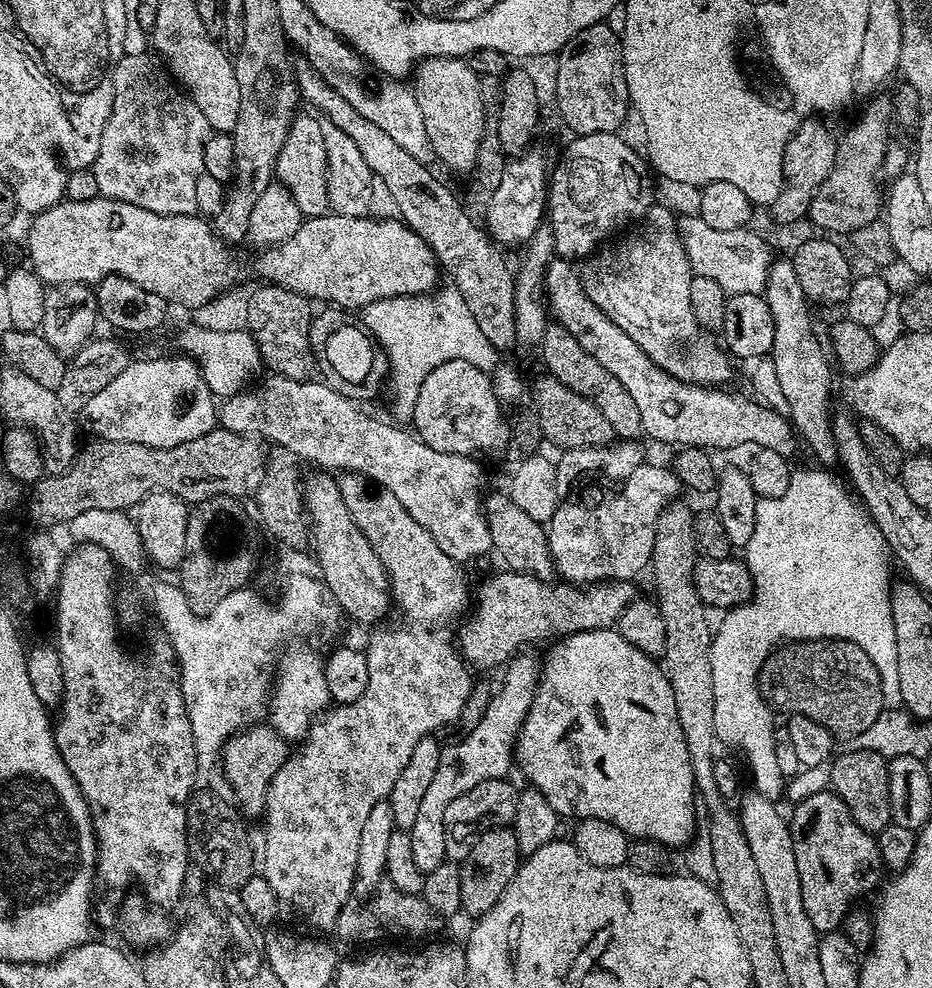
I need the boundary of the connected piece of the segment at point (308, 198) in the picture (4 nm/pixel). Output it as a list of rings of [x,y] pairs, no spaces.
[[[297,115],[291,121],[288,139],[275,159],[274,174],[277,181],[292,195],[297,211],[305,217],[323,216],[328,207],[328,159],[321,121],[317,117]]]

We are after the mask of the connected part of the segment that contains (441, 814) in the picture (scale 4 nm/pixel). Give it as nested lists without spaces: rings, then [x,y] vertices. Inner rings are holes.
[[[513,655],[510,663],[503,669],[504,685],[497,692],[495,689],[491,693],[482,718],[473,728],[463,733],[465,736],[457,744],[440,749],[440,762],[434,774],[434,782],[430,782],[430,790],[426,790],[426,798],[422,798],[422,807],[418,810],[418,819],[410,829],[414,862],[420,872],[433,872],[438,865],[445,863],[449,855],[450,832],[449,829],[444,829],[446,806],[459,800],[466,790],[487,780],[505,779],[511,768],[513,771],[516,736],[520,732],[529,706],[532,705],[532,695],[536,692],[538,679],[538,660],[532,656],[520,655]]]

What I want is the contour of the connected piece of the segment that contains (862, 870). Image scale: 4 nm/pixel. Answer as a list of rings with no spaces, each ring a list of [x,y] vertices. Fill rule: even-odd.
[[[831,790],[812,792],[796,809],[790,812],[790,829],[794,842],[794,858],[798,862],[798,882],[802,886],[802,902],[810,914],[810,922],[815,926],[817,933],[837,931],[849,908],[853,907],[852,892],[860,892],[867,886],[868,880],[879,885],[882,863],[879,846],[873,833],[862,830],[858,822],[846,810],[842,798],[838,798]]]

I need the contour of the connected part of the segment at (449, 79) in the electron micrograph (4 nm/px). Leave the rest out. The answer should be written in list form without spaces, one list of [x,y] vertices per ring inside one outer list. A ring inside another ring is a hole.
[[[454,56],[431,57],[423,67],[415,73],[417,76],[414,91],[418,110],[422,110],[422,122],[426,122],[426,138],[431,151],[435,155],[437,152],[441,162],[449,164],[454,171],[468,172],[475,166],[480,143],[484,140],[484,96],[480,93],[481,77],[468,65],[467,59]]]

